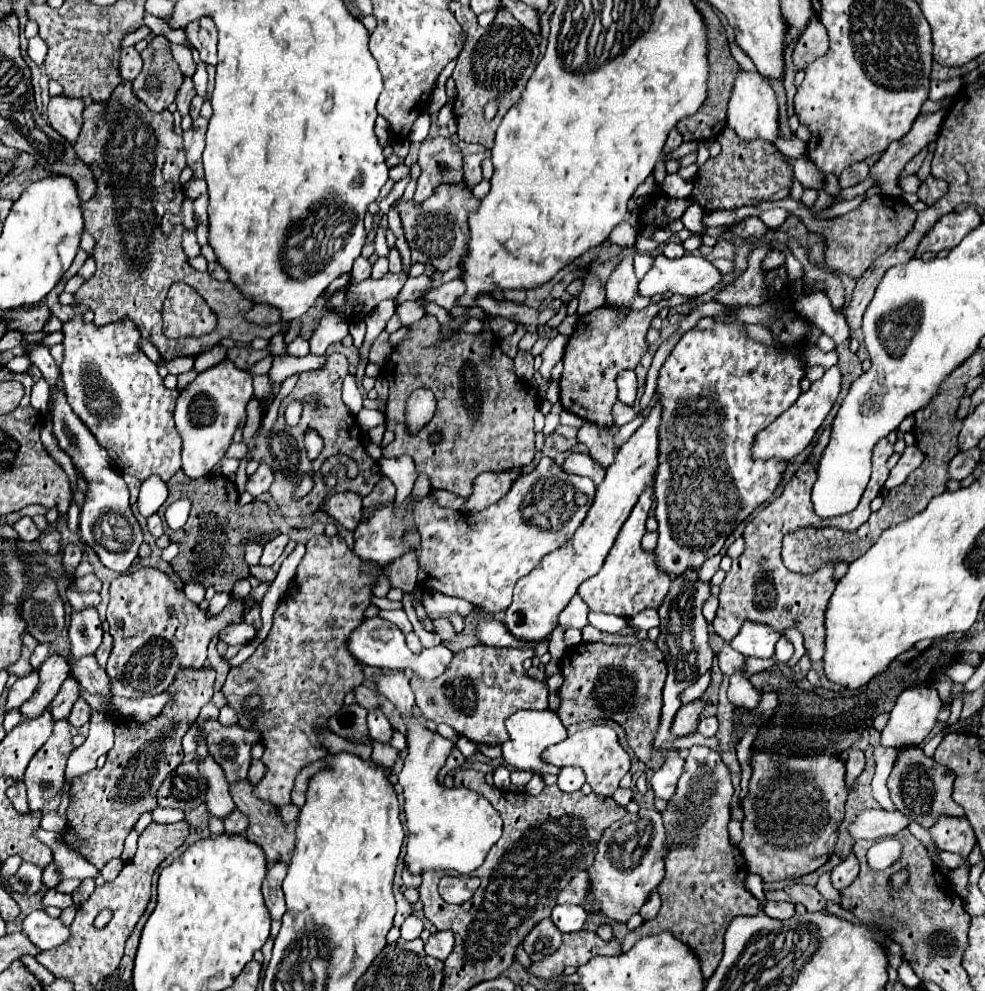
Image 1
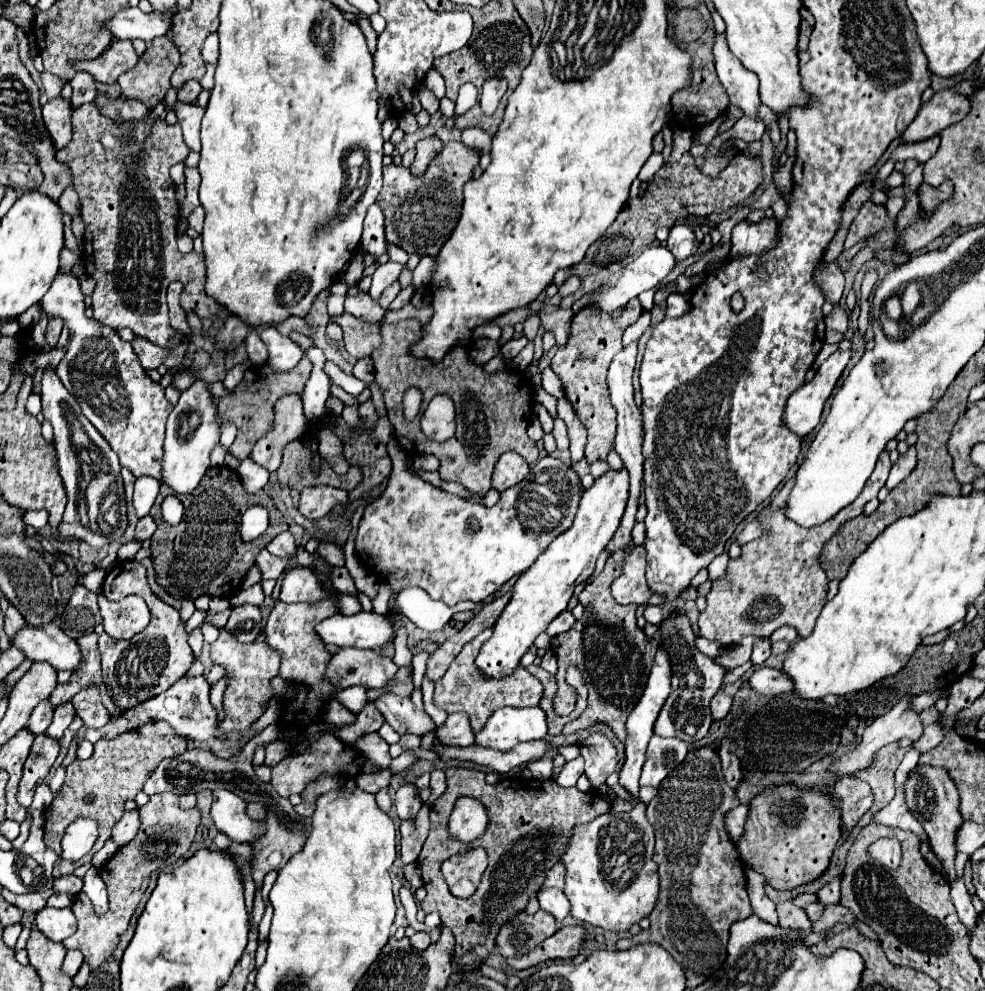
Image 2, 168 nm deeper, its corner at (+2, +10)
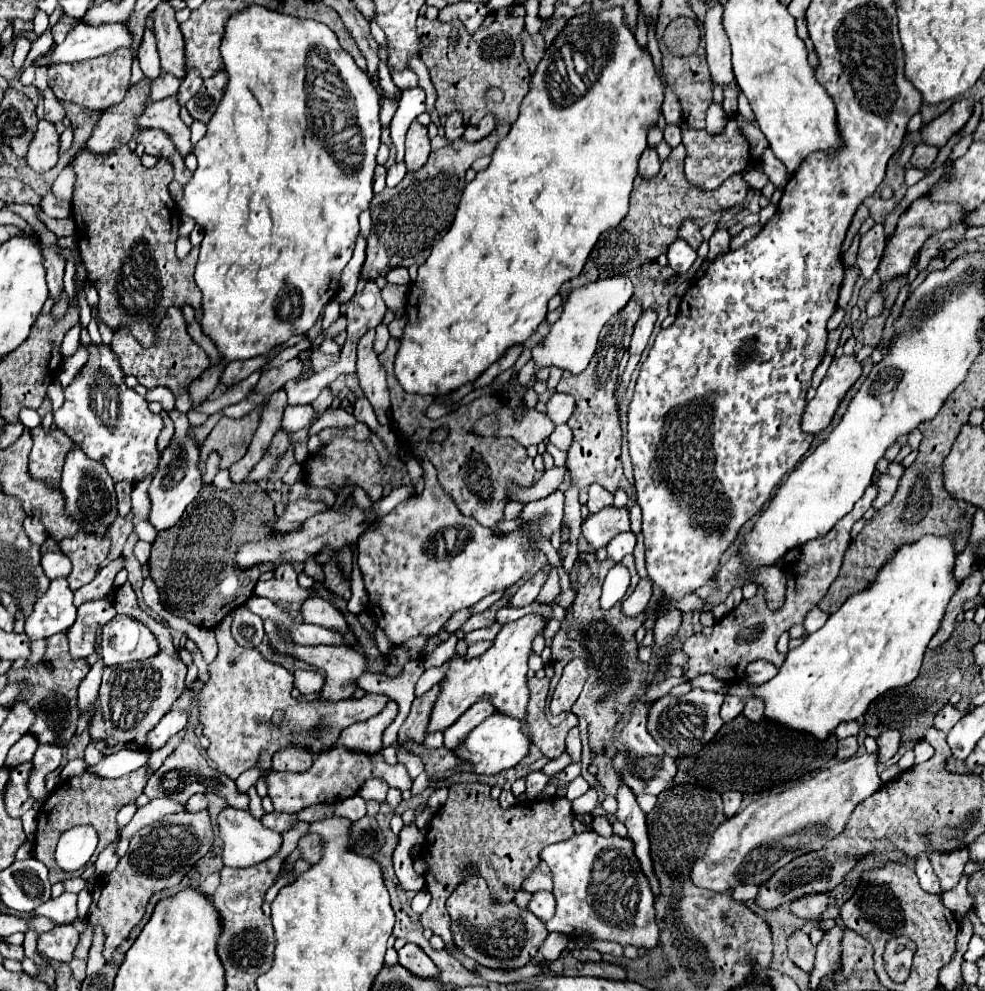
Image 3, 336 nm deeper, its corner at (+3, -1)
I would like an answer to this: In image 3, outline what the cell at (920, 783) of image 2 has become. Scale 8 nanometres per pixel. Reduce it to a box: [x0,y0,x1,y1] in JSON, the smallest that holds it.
[929,849,969,891]

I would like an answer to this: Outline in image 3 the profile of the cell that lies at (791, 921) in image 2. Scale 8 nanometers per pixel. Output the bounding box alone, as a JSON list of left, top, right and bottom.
[787,931,815,975]

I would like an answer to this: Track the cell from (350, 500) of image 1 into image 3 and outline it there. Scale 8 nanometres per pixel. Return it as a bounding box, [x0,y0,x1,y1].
[275,499,327,531]

